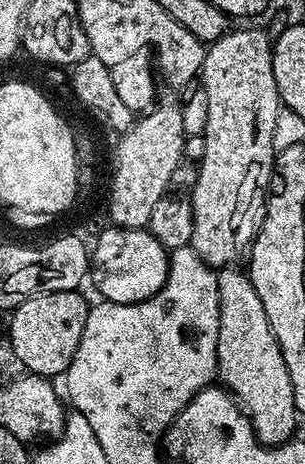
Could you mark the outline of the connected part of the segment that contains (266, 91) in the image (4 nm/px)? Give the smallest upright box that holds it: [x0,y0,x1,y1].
[189,27,281,269]

